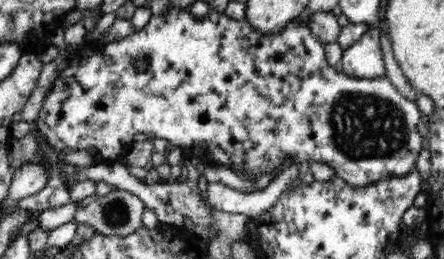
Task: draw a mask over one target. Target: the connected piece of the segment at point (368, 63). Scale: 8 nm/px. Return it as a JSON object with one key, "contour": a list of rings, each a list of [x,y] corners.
{"contour":[[[377,27],[368,29],[359,41],[344,51],[338,67],[344,74],[355,78],[374,79],[386,76]]]}

